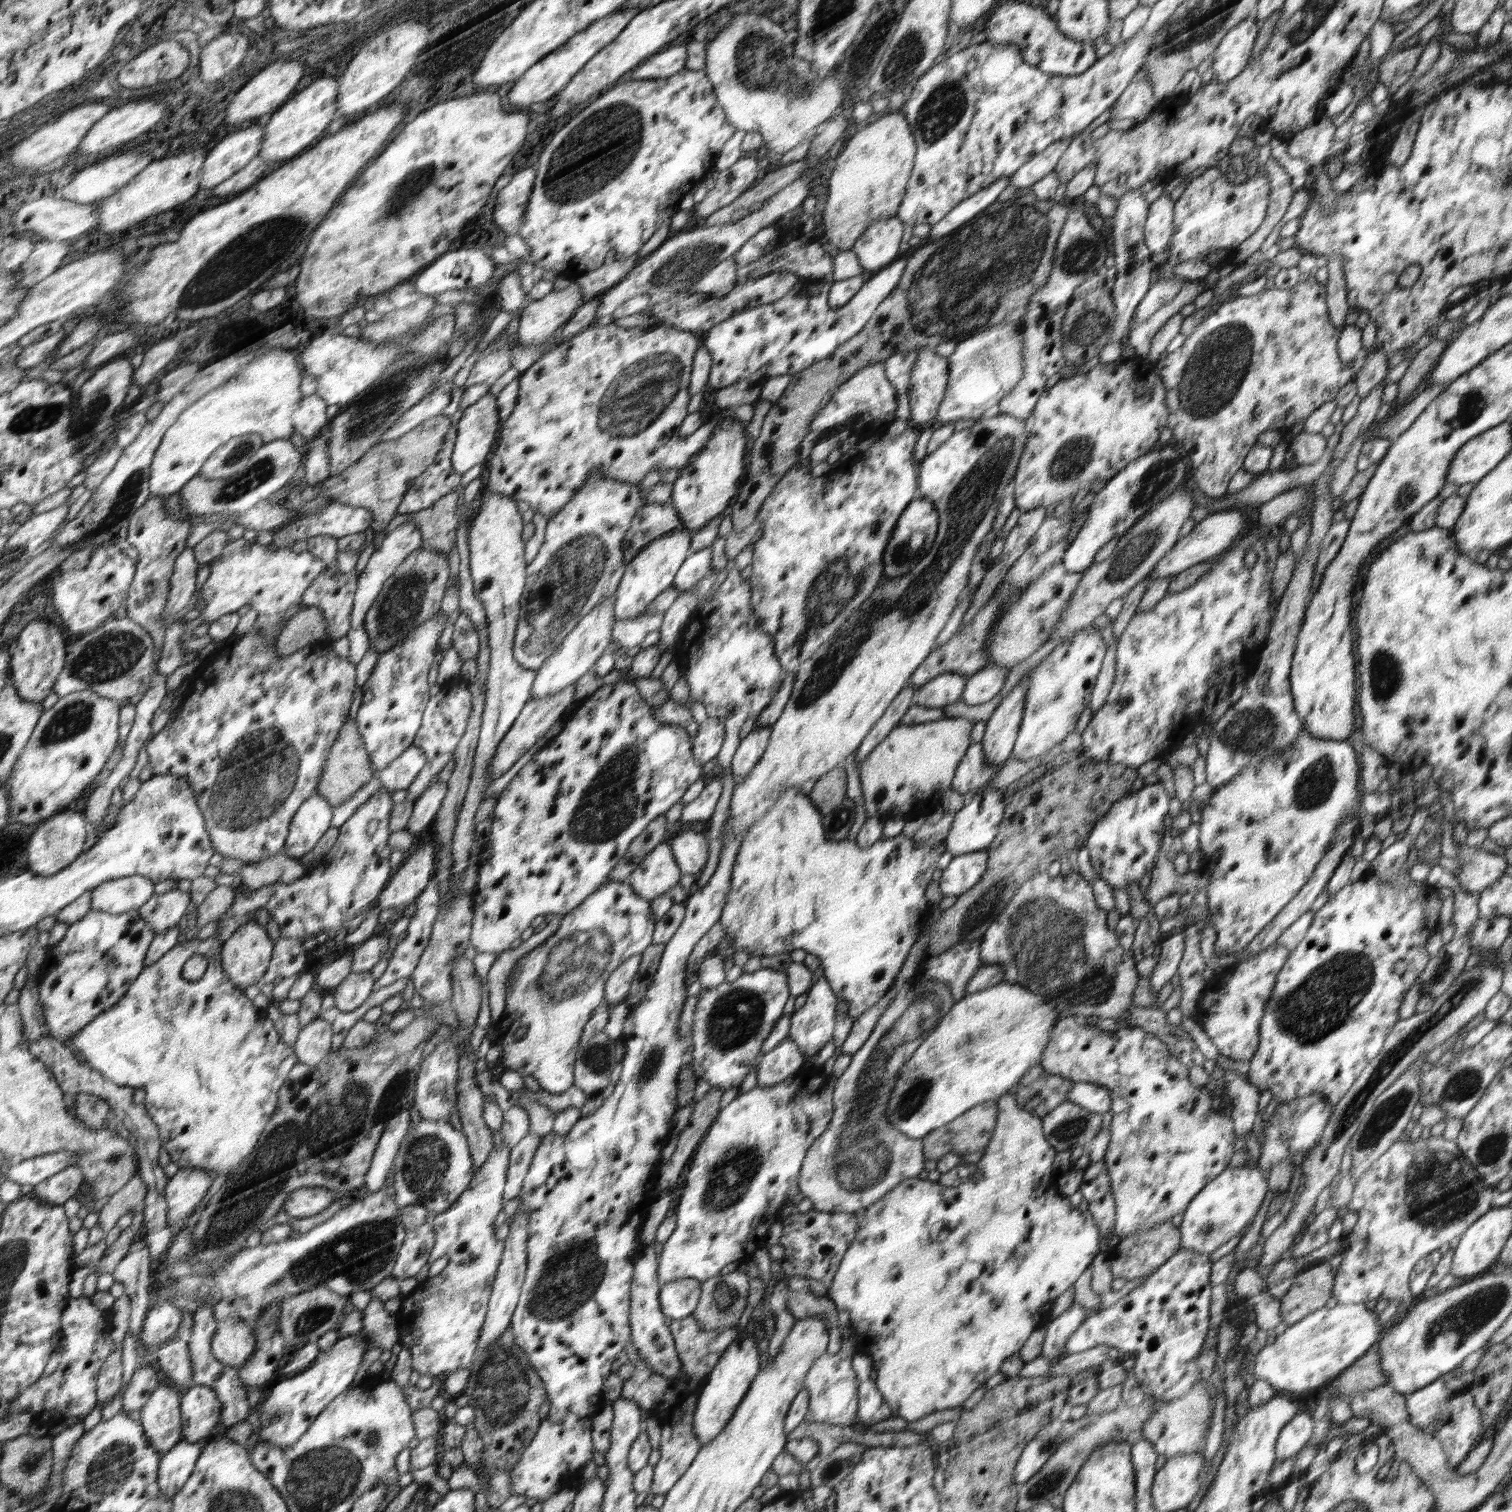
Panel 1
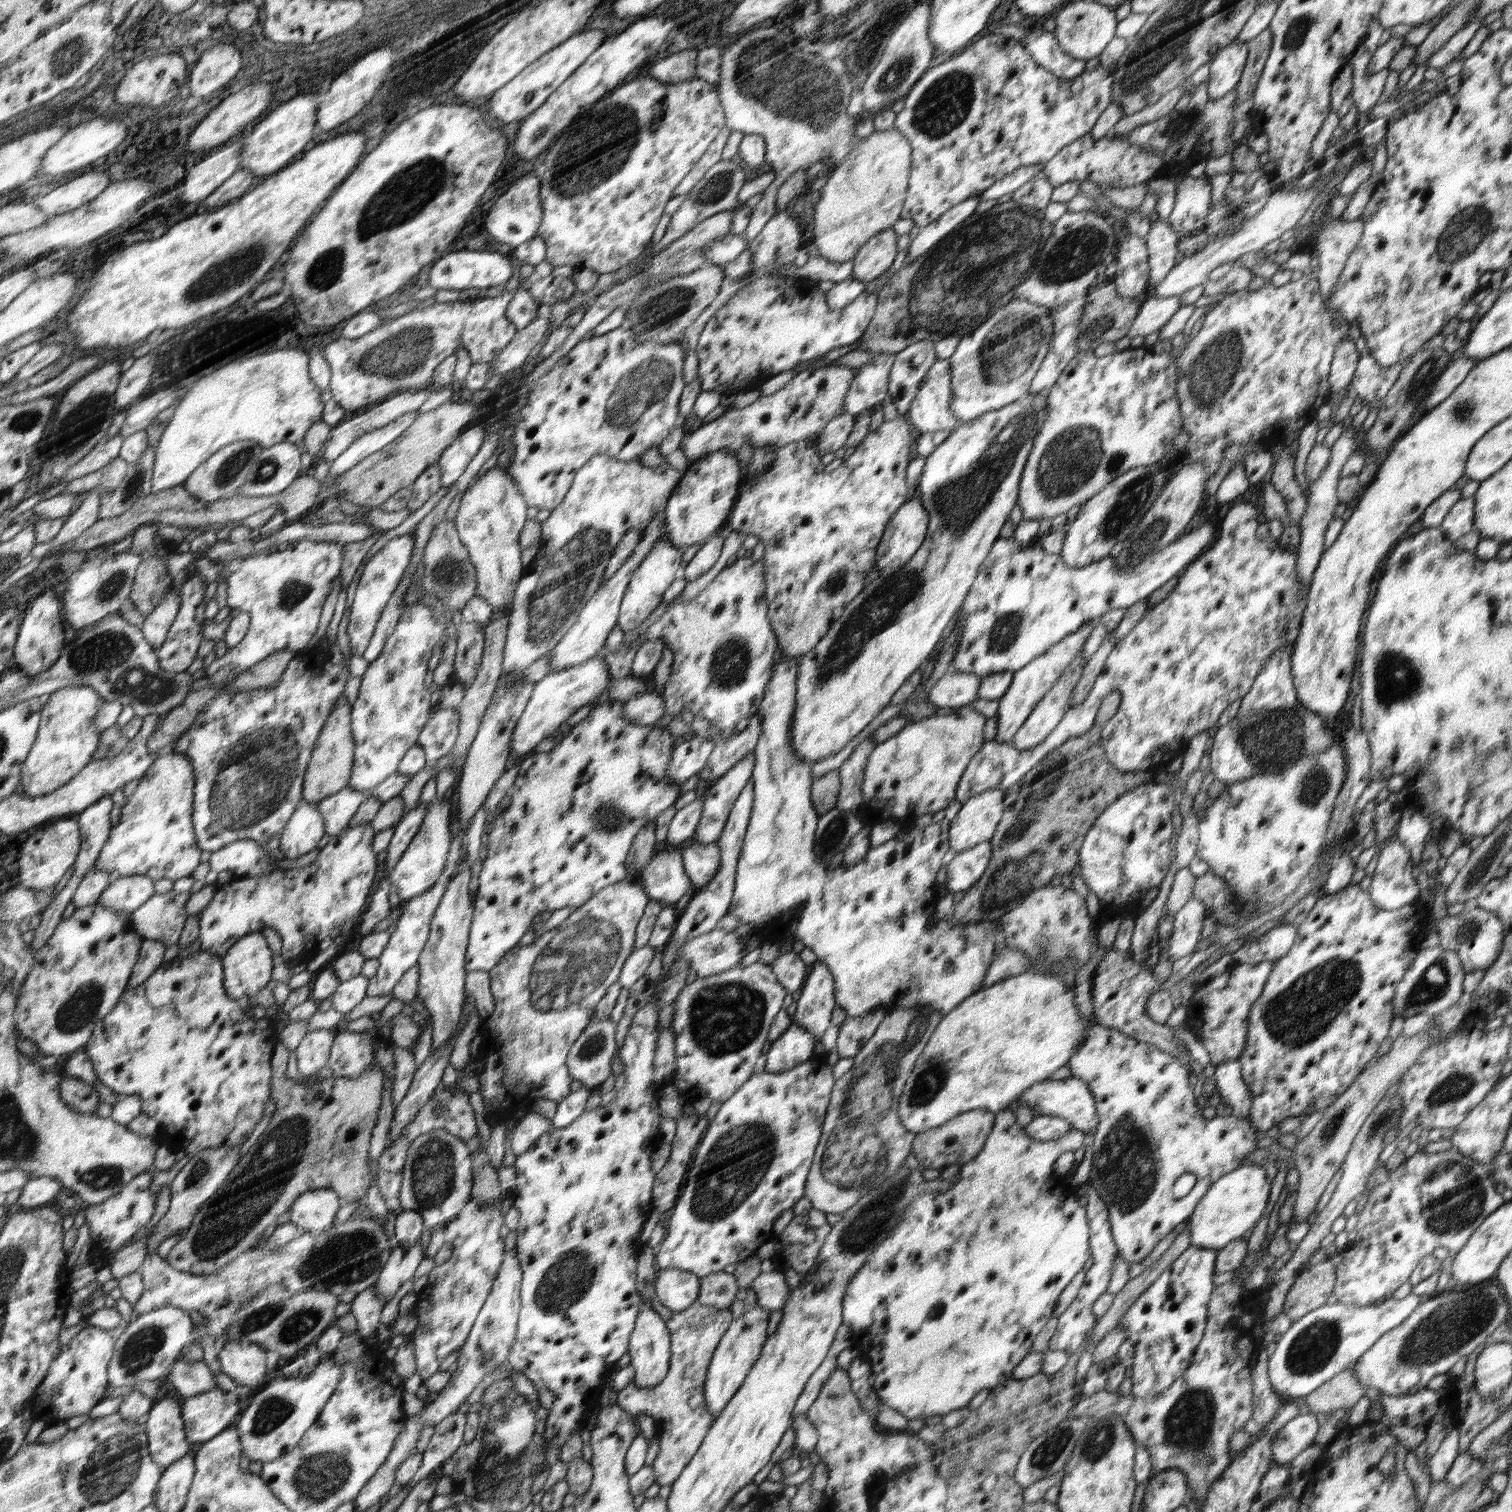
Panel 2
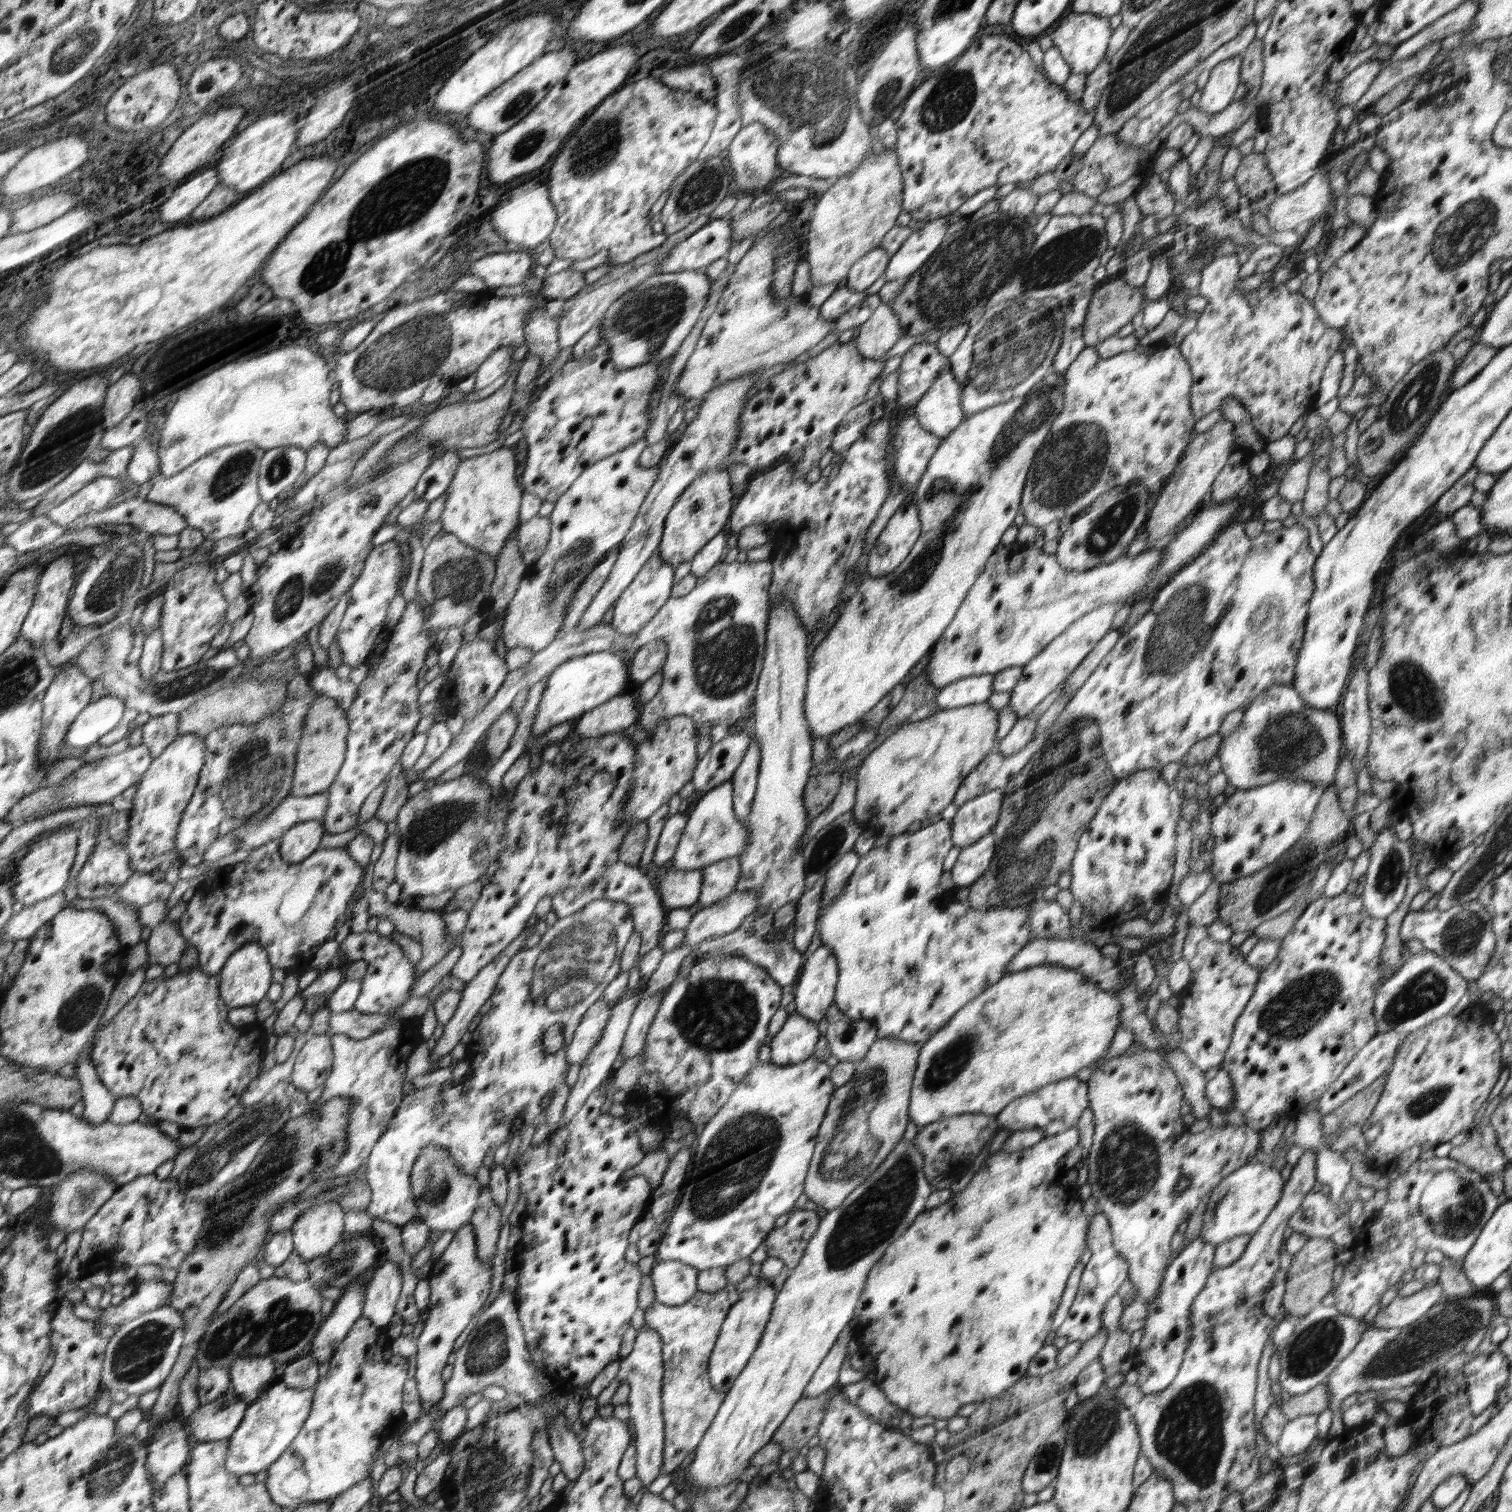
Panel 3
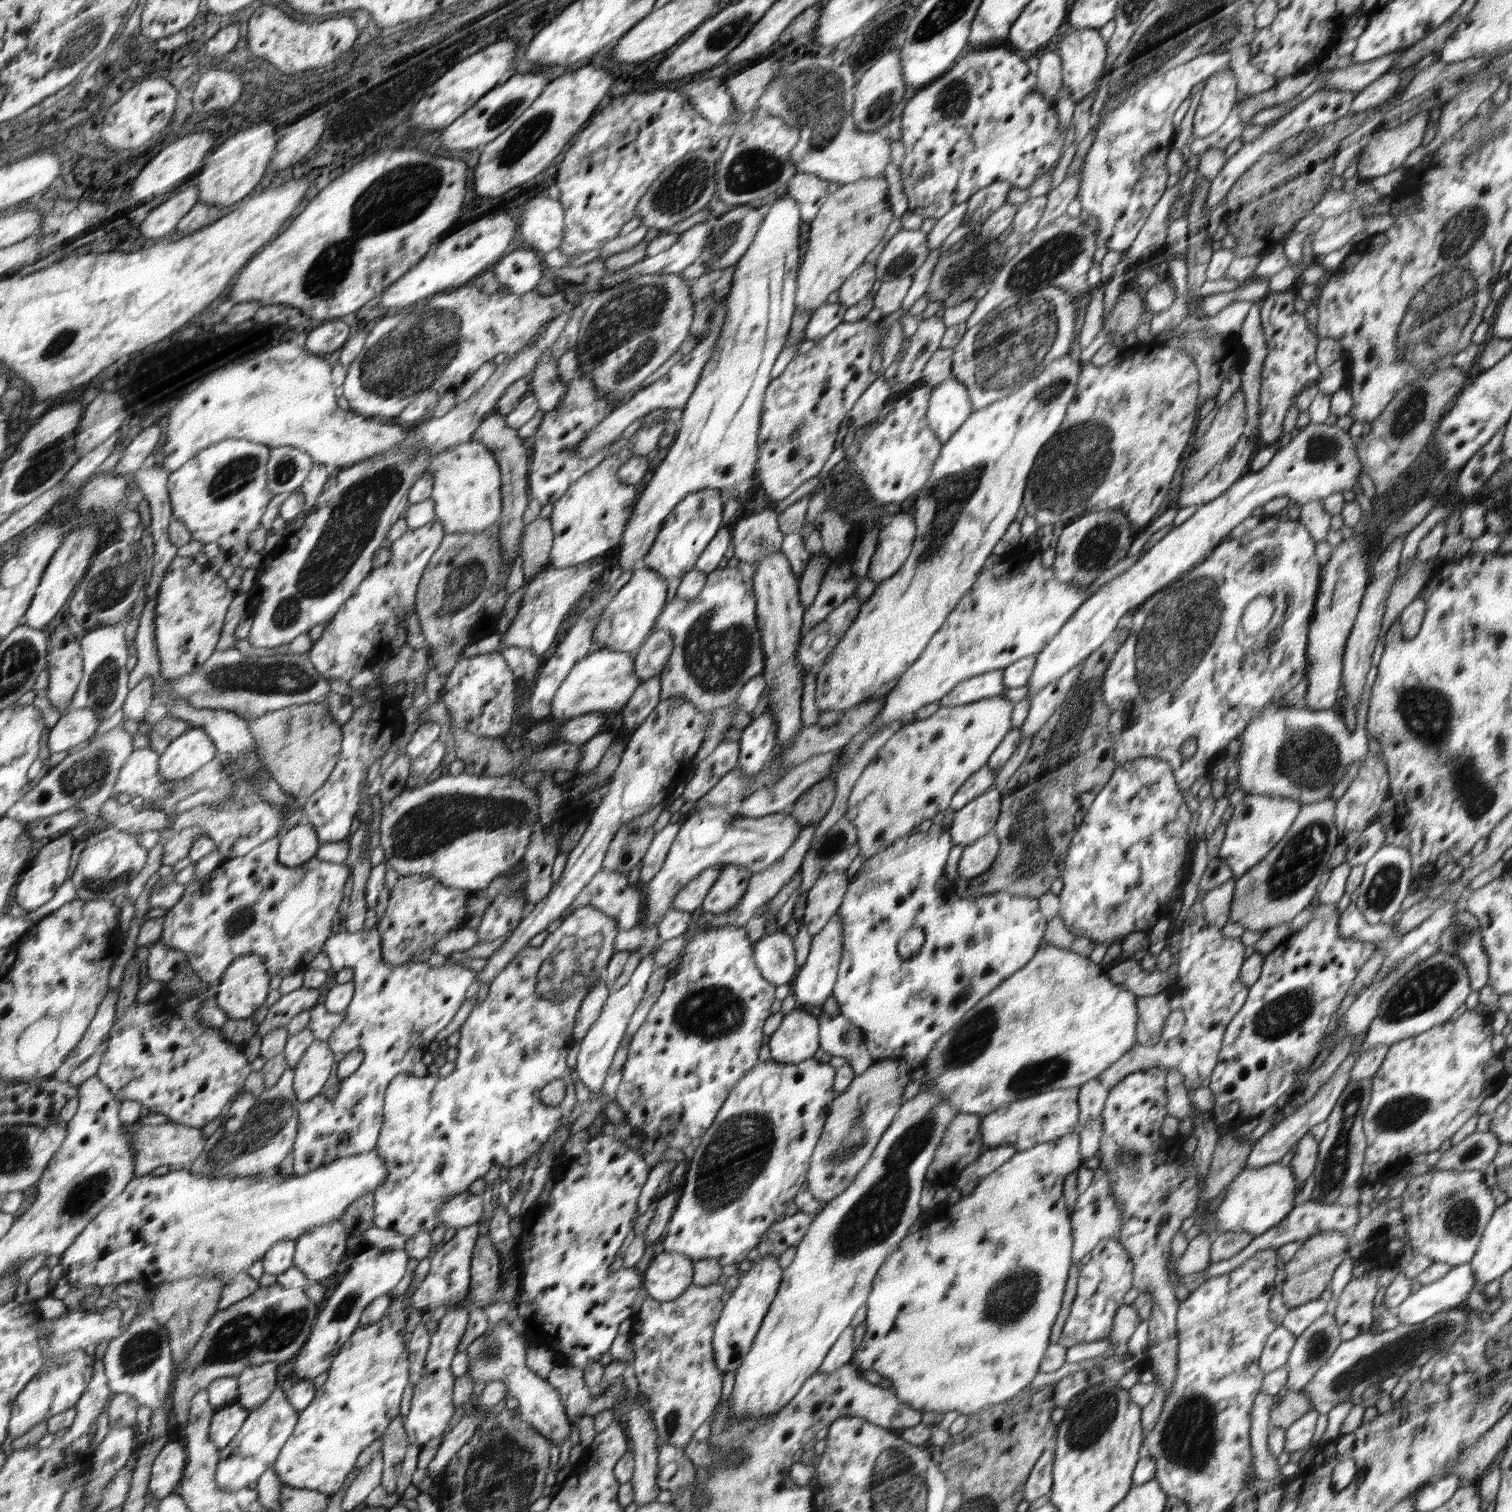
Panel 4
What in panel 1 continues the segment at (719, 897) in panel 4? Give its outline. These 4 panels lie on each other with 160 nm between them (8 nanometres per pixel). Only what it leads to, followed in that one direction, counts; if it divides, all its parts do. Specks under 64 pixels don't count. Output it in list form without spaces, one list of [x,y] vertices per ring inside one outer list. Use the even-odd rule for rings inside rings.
[[[688,830],[673,838],[670,846],[682,873],[700,876],[708,860],[706,838],[701,833]]]

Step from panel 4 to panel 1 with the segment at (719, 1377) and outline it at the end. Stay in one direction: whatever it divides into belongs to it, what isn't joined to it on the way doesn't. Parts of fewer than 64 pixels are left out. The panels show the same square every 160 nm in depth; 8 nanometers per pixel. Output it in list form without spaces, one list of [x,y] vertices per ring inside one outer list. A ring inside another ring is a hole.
[[[692,1316],[682,1320],[672,1320],[672,1334],[675,1334],[676,1350],[679,1350],[684,1372],[682,1376],[672,1379],[656,1375],[652,1368],[640,1358],[637,1348],[631,1343],[632,1340],[626,1343],[625,1351],[635,1367],[632,1377],[623,1386],[621,1398],[633,1400],[640,1410],[655,1416],[661,1424],[660,1460],[653,1466],[653,1481],[648,1490],[655,1496],[670,1492],[698,1456],[701,1442],[696,1436],[693,1422],[697,1402],[700,1394],[703,1393],[703,1387],[711,1370],[715,1368],[732,1342],[738,1340],[739,1333],[740,1330],[737,1328],[705,1331],[698,1326],[696,1318]]]

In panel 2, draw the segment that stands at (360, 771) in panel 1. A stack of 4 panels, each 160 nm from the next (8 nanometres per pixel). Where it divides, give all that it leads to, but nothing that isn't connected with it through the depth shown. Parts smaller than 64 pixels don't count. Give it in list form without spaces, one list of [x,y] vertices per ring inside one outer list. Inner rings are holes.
[[[342,696],[335,702],[335,708],[328,718],[328,726],[324,727],[324,734],[319,734],[316,754],[312,756],[312,766],[308,766],[308,782],[304,782],[304,801],[318,803],[338,790],[346,788],[352,778],[354,763],[354,739],[351,731],[351,704]]]

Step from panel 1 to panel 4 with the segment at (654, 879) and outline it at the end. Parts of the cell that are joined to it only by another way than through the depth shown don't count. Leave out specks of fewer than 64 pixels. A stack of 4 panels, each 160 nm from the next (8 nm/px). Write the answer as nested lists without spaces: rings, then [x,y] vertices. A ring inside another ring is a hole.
[[[724,864],[714,865],[692,878],[682,890],[679,890],[679,894],[672,901],[671,909],[686,911],[690,914],[694,910],[700,909],[710,893],[712,885],[721,876],[723,868],[725,868]]]

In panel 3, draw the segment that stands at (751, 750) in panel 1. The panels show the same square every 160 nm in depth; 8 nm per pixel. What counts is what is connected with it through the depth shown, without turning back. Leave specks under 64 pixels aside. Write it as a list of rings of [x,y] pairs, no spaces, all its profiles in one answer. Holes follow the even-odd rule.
[[[732,780],[710,790],[689,815],[686,830],[672,859],[673,870],[698,870],[721,858],[740,856],[748,847],[748,829],[733,812]]]

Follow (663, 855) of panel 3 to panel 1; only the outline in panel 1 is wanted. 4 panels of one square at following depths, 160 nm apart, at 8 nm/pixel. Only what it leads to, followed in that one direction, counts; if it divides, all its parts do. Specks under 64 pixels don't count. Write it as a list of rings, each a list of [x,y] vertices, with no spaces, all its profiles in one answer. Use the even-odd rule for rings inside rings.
[[[719,776],[708,783],[698,798],[684,806],[682,815],[679,818],[683,823],[702,822],[702,820],[707,821],[711,818],[722,793],[722,777]]]

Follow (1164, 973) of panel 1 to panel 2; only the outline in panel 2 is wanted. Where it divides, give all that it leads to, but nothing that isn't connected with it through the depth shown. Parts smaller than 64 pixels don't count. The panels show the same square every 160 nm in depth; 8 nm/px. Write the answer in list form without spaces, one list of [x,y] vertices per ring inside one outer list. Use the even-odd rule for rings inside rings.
[[[1192,898],[1173,918],[1173,933],[1169,940],[1169,961],[1182,958],[1196,950],[1207,906]]]

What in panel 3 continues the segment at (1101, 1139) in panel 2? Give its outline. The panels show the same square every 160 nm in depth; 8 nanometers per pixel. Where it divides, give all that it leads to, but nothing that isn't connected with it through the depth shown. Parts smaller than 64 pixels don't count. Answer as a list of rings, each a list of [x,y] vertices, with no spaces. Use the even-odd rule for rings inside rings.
[[[1144,1049],[1131,1054],[1131,1056],[1125,1056],[1125,1053],[1118,1055],[1112,1061],[1096,1069],[1094,1075],[1088,1080],[1088,1086],[1090,1086],[1090,1110],[1093,1110],[1094,1114],[1095,1134],[1087,1156],[1089,1168],[1087,1182],[1090,1184],[1091,1196],[1098,1202],[1098,1211],[1105,1214],[1110,1223],[1114,1249],[1128,1262],[1128,1276],[1130,1282],[1134,1285],[1133,1288],[1138,1293],[1137,1298],[1146,1305],[1150,1305],[1157,1298],[1160,1285],[1164,1282],[1164,1273],[1166,1273],[1166,1269],[1169,1266],[1168,1259],[1171,1259],[1170,1241],[1172,1241],[1174,1234],[1177,1233],[1178,1226],[1190,1218],[1194,1209],[1200,1204],[1202,1197],[1211,1192],[1223,1178],[1233,1173],[1237,1168],[1256,1160],[1254,1154],[1256,1154],[1258,1142],[1261,1141],[1260,1135],[1262,1133],[1246,1124],[1234,1127],[1234,1125],[1230,1125],[1229,1123],[1221,1126],[1210,1123],[1210,1126],[1202,1132],[1192,1135],[1188,1131],[1189,1127],[1183,1123],[1182,1115],[1180,1114],[1180,1108],[1182,1108],[1182,1103],[1184,1102],[1183,1088],[1179,1083],[1178,1076],[1171,1069],[1171,1065],[1167,1059],[1162,1054],[1156,1052],[1156,1050]],[[1180,1176],[1189,1176],[1190,1185],[1183,1192],[1178,1193],[1176,1192],[1176,1184],[1178,1184]]]

